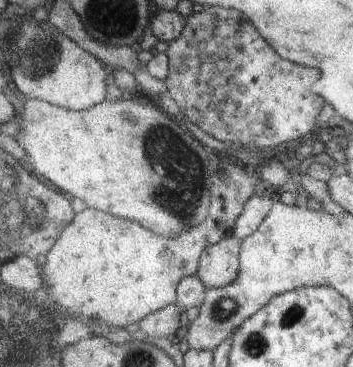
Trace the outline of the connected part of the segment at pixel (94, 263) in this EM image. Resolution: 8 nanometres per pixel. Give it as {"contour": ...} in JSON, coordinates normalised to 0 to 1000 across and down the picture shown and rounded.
{"contour":[[[629,441],[618,485],[632,490],[603,507],[603,548],[584,605],[533,624],[501,646],[436,643],[408,616],[368,605],[278,569],[249,567],[212,586],[210,605],[184,621],[153,676],[130,695],[133,711],[116,728],[122,768],[136,801],[153,807],[164,839],[198,845],[204,856],[232,856],[244,866],[283,861],[317,888],[363,894],[380,877],[394,880],[419,858],[448,850],[504,817],[504,777],[533,755],[555,752],[569,719],[572,689],[640,649],[657,649],[677,589],[694,572],[694,556],[722,529],[748,515],[728,471],[686,452],[660,452]]]}

